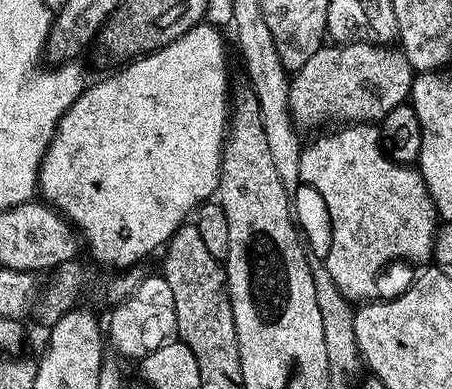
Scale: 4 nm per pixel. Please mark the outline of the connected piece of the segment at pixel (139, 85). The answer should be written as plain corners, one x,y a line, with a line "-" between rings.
198,24
193,27
187,33
179,36
174,40
173,43
167,44
165,47
161,47
153,53
142,54
140,57
132,59
128,64
122,65
120,67
118,74
113,74
110,78
105,78
102,82
97,82
94,84
86,85
85,89
81,91
80,96
75,100
75,104
71,104
71,108
67,108
67,112
62,116
57,122
57,130
53,133
53,139
51,144
47,149
45,149
45,155
41,161
41,166
37,170
37,189
39,191
40,197
44,199
48,205
52,206
57,213
62,214
69,225
77,231
80,241
89,249
89,254
98,262
101,266
114,266
112,269
114,271
120,272
130,266
135,266
144,263
145,257
148,254
153,254
162,249
165,243
169,241
169,237
172,236
178,228
183,225
186,218
193,212
196,211
197,207
201,205
202,202
212,199
214,195
218,193
221,184
221,149
225,147
225,132
227,129
227,123
229,120
229,107
231,105
231,85
229,86
229,58
225,55
225,42
221,39
222,31
216,26
211,26
208,24

